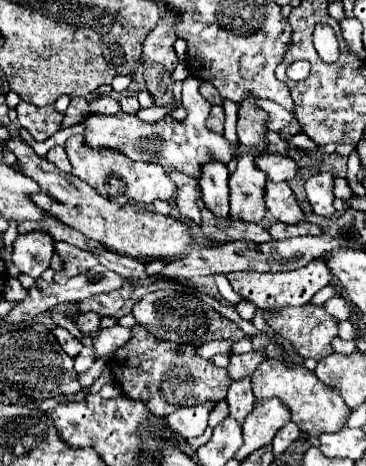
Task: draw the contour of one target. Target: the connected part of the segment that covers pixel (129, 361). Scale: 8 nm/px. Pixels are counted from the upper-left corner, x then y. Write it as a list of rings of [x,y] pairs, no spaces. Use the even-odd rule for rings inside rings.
[[[133,326],[131,338],[113,352],[109,368],[123,396],[147,402],[147,408],[157,416],[169,416],[177,408],[195,406],[205,400],[223,400],[231,384],[227,370],[215,366],[213,360],[201,358],[197,354],[197,346],[159,340],[143,326]]]

